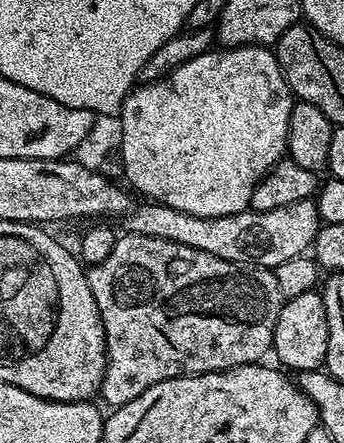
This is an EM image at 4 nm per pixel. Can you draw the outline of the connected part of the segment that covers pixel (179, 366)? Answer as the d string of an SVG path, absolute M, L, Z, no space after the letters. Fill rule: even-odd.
M126 232L119 237L116 248L112 248L112 256L108 256L108 260L89 267L86 279L92 288L92 296L96 296L96 304L106 333L106 371L102 377L100 398L107 402L107 407L117 408L128 404L128 400L136 400L136 396L140 396L140 392L148 392L148 388L152 388L152 384L160 384L169 378L185 378L188 374L207 374L217 370L231 370L237 366L253 366L261 363L265 359L262 358L265 354L271 353L274 345L276 320L284 301L280 288L276 284L273 269L261 266L243 266L236 262L220 260L220 256L212 256L208 252L200 252L196 248L188 248L184 244Z

